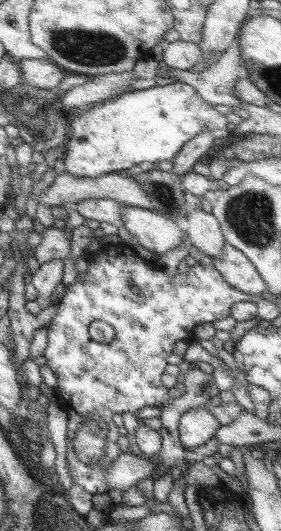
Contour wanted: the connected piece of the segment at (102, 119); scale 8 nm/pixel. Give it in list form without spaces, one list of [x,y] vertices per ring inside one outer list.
[[[165,82],[165,86],[157,84],[145,90],[125,92],[111,102],[105,102],[101,106],[87,110],[85,114],[77,116],[71,122],[71,126],[67,128],[67,138],[63,142],[65,144],[65,154],[63,154],[65,174],[73,178],[99,178],[103,174],[131,170],[141,162],[151,162],[157,166],[159,160],[173,160],[175,154],[183,148],[183,144],[201,132],[207,132],[213,138],[227,138],[229,132],[227,132],[225,118],[227,116],[219,114],[215,108],[205,104],[187,84],[181,84],[181,82]]]

